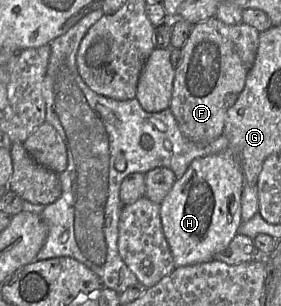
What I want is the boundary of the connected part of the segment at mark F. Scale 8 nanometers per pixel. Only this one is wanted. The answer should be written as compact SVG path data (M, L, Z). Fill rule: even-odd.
M213 17L193 26L191 34L179 49L182 54L181 64L175 68L173 92L170 109L178 123L181 133L194 143L210 143L223 135L228 106L226 95L240 94L246 82L247 74L252 68L259 47L259 32L244 22L228 25Z

